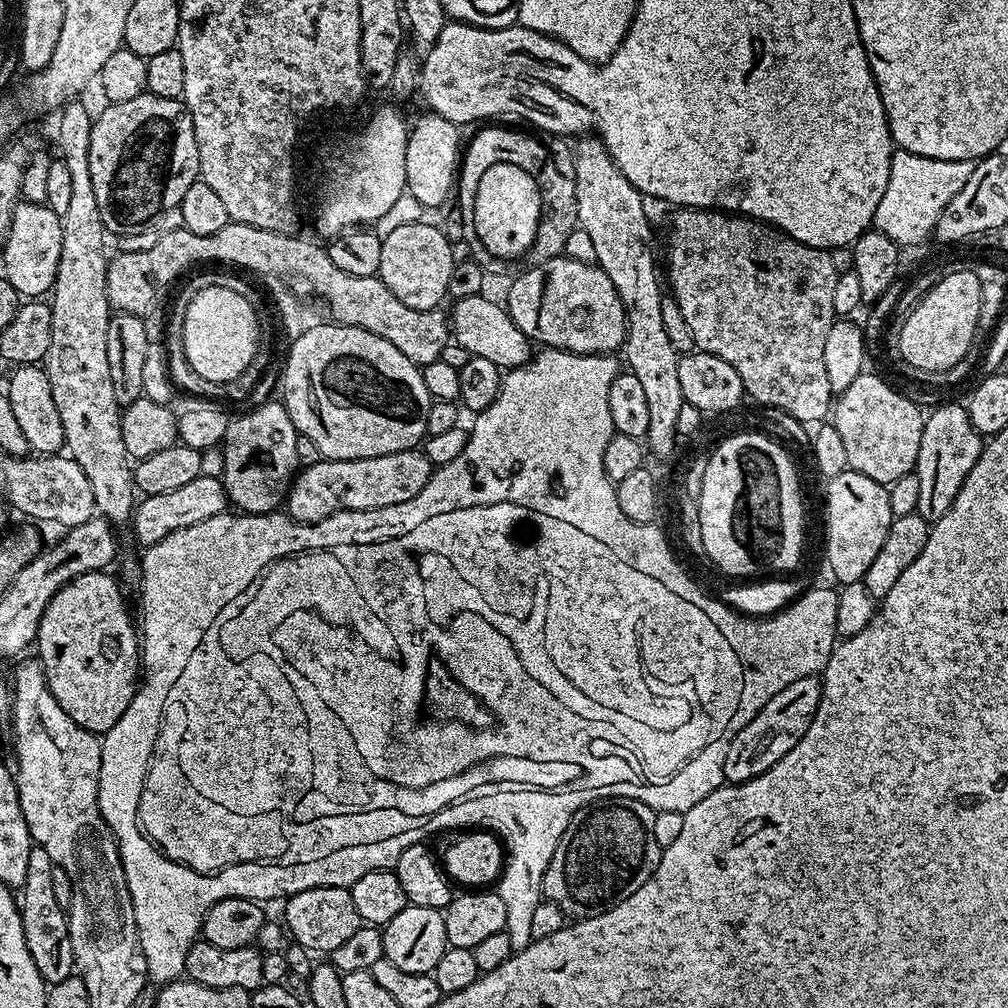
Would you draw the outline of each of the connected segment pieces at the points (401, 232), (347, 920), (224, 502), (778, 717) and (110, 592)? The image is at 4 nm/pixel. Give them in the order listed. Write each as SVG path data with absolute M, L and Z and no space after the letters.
M427 222L411 224L410 226L398 226L389 236L382 239L382 262L380 263L379 277L406 306L414 306L414 310L430 311L440 304L440 299L448 296L448 283L450 282L450 270L454 263L453 245L448 243L443 231Z
M311 888L287 897L283 901L282 923L287 935L313 954L331 954L362 927L358 910L354 910L354 898L347 888Z
M201 474L178 490L169 490L166 494L144 496L137 503L133 512L130 528L136 531L136 540L140 546L162 542L174 530L186 530L186 526L198 526L198 522L206 522L206 518L220 516L229 507L228 495L224 492L224 481L219 476Z
M814 675L798 682L790 682L790 686L778 690L778 694L774 694L774 698L770 698L770 702L766 702L766 706L762 706L762 710L758 710L754 718L750 718L745 728L734 734L726 751L723 779L730 784L753 780L766 774L766 770L770 770L781 758L790 754L790 750L798 746L802 734L806 734L818 710L821 687L821 677Z
M107 571L87 572L62 586L62 590L58 590L54 598L50 598L46 614L42 614L34 645L40 669L44 671L48 689L58 706L78 726L97 734L111 733L114 722L122 718L126 706L130 706L134 698L138 687L138 673L142 668L142 648L138 643L137 625L136 628L132 625L132 616L124 605L124 596L120 593L121 585L117 577L108 575L112 574Z

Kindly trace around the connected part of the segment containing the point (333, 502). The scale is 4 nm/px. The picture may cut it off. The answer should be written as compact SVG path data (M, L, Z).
M420 450L357 460L320 458L317 461L304 466L309 468L301 467L288 490L287 515L299 524L317 524L335 512L361 512L401 504L417 496L434 471Z

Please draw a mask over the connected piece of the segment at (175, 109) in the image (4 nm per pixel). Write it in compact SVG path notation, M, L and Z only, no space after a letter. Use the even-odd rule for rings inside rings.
M144 92L138 98L130 98L130 102L108 104L105 109L92 122L89 146L90 179L105 233L121 238L138 234L156 214L179 208L182 194L190 190L190 186L200 175L198 142L194 138L194 122L183 99L158 98Z

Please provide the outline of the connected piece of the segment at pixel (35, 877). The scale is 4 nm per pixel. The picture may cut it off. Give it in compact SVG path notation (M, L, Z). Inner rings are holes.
M33 846L26 866L26 882L18 892L18 907L22 918L22 934L26 934L26 950L30 950L30 958L34 958L34 966L38 966L38 974L48 986L70 978L76 966L74 950L70 946L68 913L58 906L58 898L54 895L55 877L50 854Z

